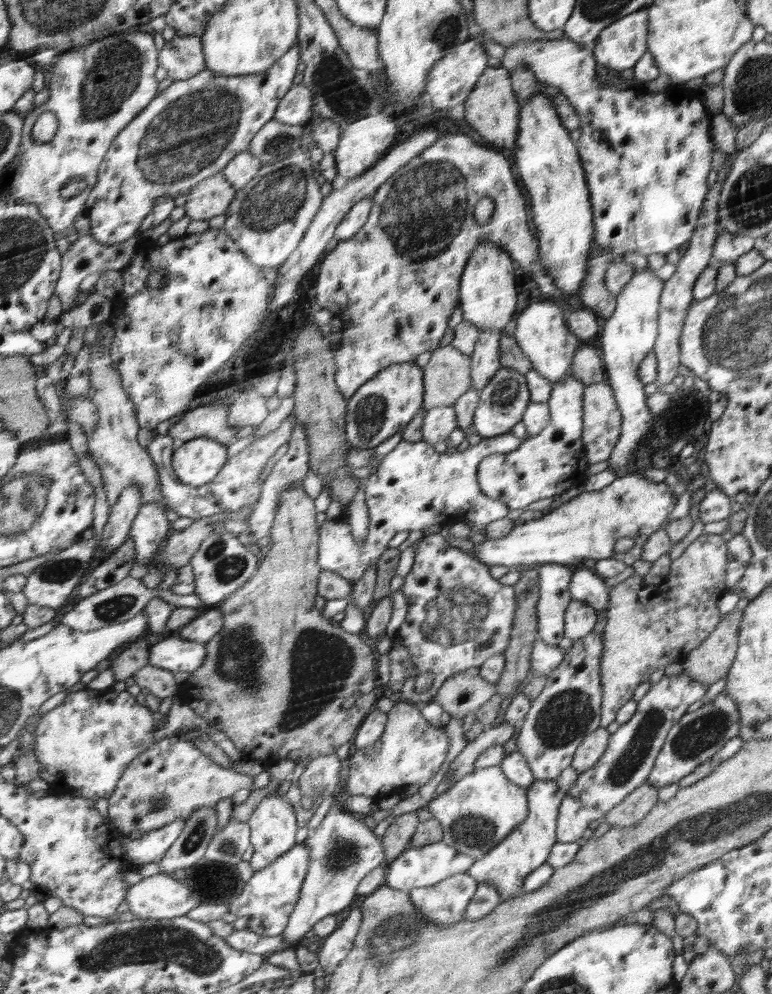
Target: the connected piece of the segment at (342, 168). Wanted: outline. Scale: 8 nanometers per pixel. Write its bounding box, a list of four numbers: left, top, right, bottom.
[332,112,396,190]

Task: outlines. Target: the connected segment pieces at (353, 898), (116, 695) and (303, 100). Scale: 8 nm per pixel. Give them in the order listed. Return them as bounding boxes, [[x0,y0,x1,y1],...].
[[281,758,385,950],[36,686,160,799],[274,83,313,124]]

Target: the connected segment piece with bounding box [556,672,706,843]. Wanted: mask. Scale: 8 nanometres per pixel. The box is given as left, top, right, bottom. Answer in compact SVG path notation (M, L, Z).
M682 672L676 677L664 677L647 689L644 698L637 702L636 712L630 720L620 724L614 732L608 750L601 756L600 762L578 773L577 780L566 791L556 822L558 843L582 842L582 834L586 828L598 822L598 818L604 818L622 799L628 798L634 790L648 782L669 730L687 714L686 710L690 704L698 702L704 696L704 685L706 684L690 680Z

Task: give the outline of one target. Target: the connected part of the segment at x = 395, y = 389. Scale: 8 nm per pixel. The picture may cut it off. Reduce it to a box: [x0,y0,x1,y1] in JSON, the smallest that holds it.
[345,362,425,450]

